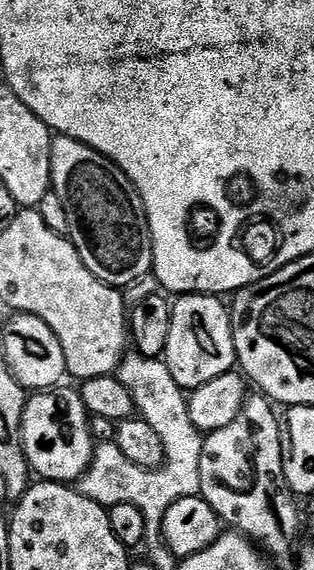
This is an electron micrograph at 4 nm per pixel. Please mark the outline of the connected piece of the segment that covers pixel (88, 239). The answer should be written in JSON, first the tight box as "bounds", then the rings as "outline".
{"bounds":[50,136,152,288],"outline":[[[56,136],[50,148],[50,172],[52,190],[66,208],[67,237],[98,280],[123,288],[152,273],[152,237],[144,205],[131,180],[109,158],[78,140]]]}

